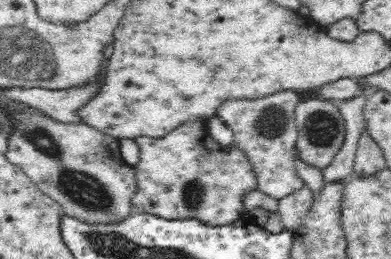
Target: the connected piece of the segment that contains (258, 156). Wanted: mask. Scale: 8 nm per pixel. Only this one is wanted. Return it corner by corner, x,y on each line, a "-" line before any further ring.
276,91
258,99
228,99
215,113
232,130
235,145
252,164
256,190
276,201
292,196
305,187
296,172
295,163
298,137
295,109
300,102
295,91

